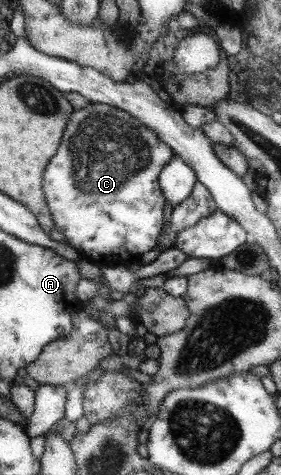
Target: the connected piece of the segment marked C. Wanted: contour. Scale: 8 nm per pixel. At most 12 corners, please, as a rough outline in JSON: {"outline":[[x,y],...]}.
{"outline":[[73,110],[41,190],[81,253],[137,259],[172,156],[123,110]]}

